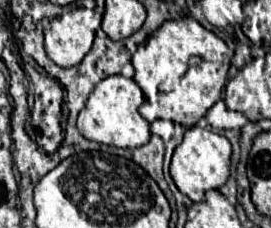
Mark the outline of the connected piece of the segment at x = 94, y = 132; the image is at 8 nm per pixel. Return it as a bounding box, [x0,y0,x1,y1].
[77,75,151,149]

